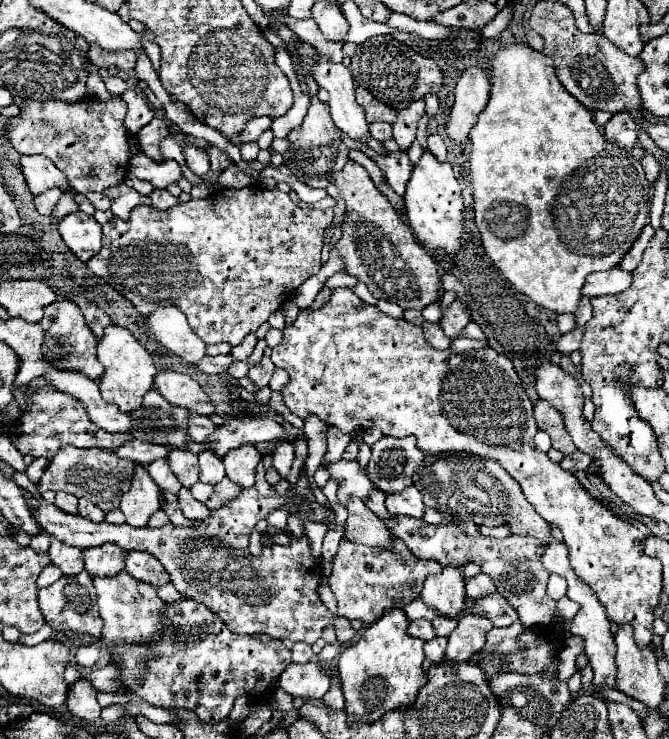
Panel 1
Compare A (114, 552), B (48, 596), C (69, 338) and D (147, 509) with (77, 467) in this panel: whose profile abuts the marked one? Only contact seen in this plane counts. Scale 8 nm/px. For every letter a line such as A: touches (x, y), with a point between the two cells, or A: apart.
A: apart
B: apart
C: apart
D: touches (130, 486)

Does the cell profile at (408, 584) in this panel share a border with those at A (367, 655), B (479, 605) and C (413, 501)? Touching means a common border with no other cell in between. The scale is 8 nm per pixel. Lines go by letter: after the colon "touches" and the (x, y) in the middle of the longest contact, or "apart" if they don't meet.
A: touches (382, 614)
B: apart
C: apart

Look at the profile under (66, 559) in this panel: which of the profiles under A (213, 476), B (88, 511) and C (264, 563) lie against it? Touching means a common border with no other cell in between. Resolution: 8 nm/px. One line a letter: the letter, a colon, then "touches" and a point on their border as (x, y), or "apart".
A: apart
B: apart
C: touches (66, 542)

